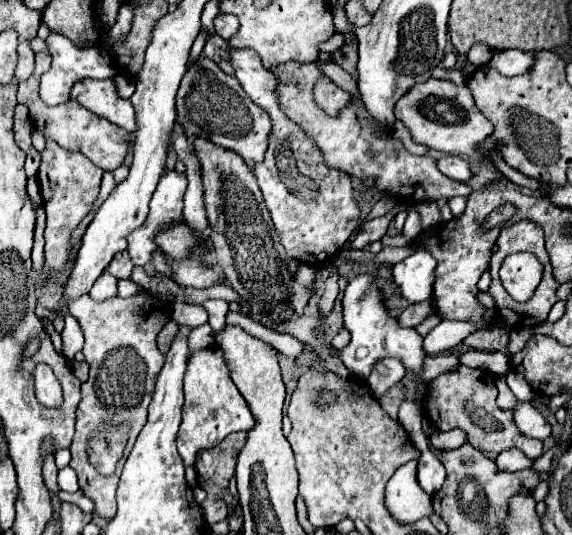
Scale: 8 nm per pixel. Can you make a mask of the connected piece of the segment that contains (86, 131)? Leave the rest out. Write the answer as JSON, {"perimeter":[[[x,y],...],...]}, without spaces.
{"perimeter":[[[37,52],[35,54],[35,70],[33,70],[33,74],[25,82],[19,82],[19,88],[17,88],[17,100],[29,108],[29,116],[33,120],[33,126],[37,130],[41,130],[45,138],[53,138],[61,148],[65,148],[69,152],[81,152],[83,156],[87,156],[101,170],[119,168],[123,158],[125,158],[127,144],[129,144],[127,130],[121,130],[119,126],[113,126],[109,120],[105,120],[101,116],[95,116],[93,112],[85,110],[75,100],[71,100],[71,102],[67,102],[63,106],[55,106],[55,108],[51,108],[45,102],[41,102],[41,98],[39,98],[39,76],[43,72],[47,72],[49,60],[51,60],[51,56],[47,52]]]}

